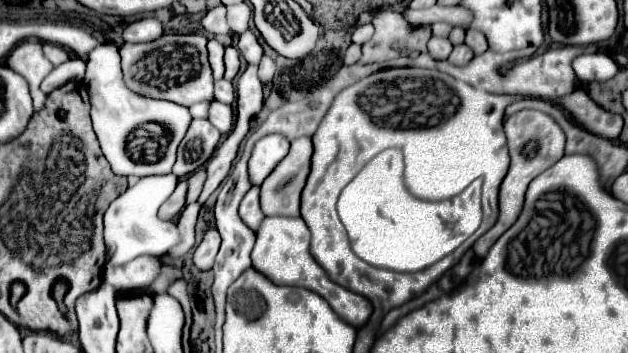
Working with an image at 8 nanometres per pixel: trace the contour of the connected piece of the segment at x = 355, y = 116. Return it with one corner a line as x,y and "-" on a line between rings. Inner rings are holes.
388,68
344,88
334,98
328,114
312,136
312,172
302,192
302,218
312,232
310,252
332,282
362,294
374,304
374,310
386,314
388,310
410,300
410,296
424,292
446,270
458,264
468,250
466,246
460,246
456,254
450,254
438,264
432,264
428,270
420,270
416,274
400,274
366,264
350,248
344,224
336,214
336,200
342,188
370,158
386,148
404,146
404,142
408,142
408,134
416,134
420,126
440,126
440,122
448,122
452,114
456,114
456,118
488,118
488,122
492,122
492,118
504,120
504,110
512,102
514,96
510,94
490,94
444,72
424,68

